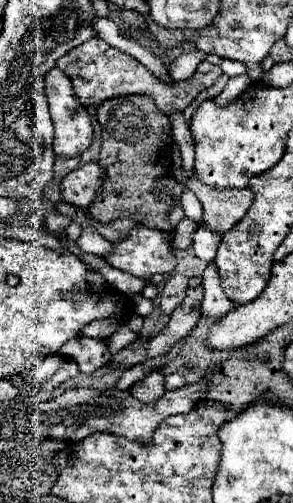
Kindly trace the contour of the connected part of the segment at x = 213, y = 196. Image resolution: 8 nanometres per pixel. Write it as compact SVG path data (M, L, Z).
M196 176L188 180L188 186L204 206L202 224L216 234L224 234L242 220L252 202L252 192L248 188L220 192L204 186Z

